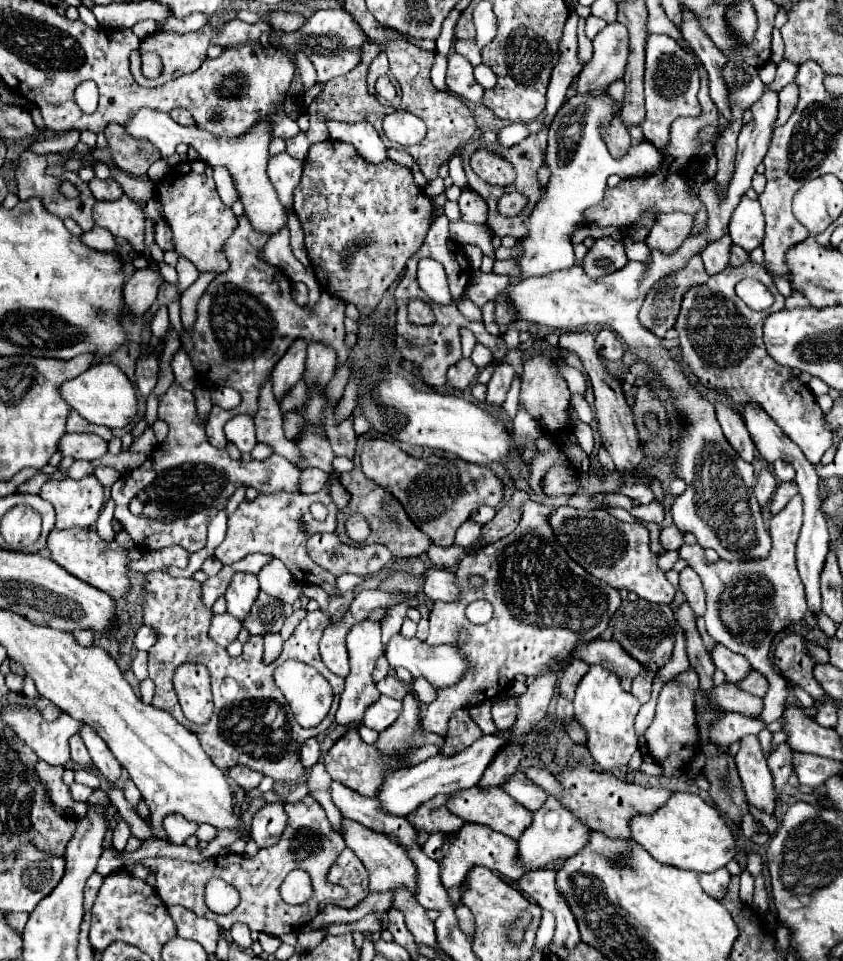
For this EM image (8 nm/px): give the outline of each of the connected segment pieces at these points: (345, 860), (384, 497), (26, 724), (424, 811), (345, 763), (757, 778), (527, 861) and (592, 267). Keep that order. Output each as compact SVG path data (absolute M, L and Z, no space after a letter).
M344 848L342 856L338 856L338 860L334 862L334 866L330 868L330 882L338 884L342 888L346 888L348 898L338 900L340 906L354 906L358 902L362 902L366 898L366 888L368 888L368 870L362 864L362 860L350 850Z
M356 448L354 464L356 466L352 472L340 474L340 480L342 480L344 488L352 494L352 498L350 498L350 504L346 506L346 510L342 514L338 514L338 518L346 520L352 514L362 514L370 524L370 536L368 536L366 544L384 544L398 558L410 558L410 556L426 554L428 548L432 546L432 540L418 526L414 526L414 522L404 512L402 504L398 504L398 500L394 500L394 496L390 496L390 492L386 492L374 480L368 480L364 476L364 472L360 470L360 448Z
M35 705L31 706L4 706L2 710L2 720L12 726L12 730L30 746L34 748L34 752L38 754L40 760L48 762L48 764L66 764L70 760L70 752L68 752L68 740L70 736L74 736L84 722L70 718L66 712L60 714L60 718L56 718L54 722L44 720L40 713L35 710Z
M434 796L428 802L420 804L414 812L410 812L406 816L406 820L414 828L424 830L428 834L434 834L434 832L450 834L450 832L458 830L464 824L464 820L446 810L446 800L448 800L448 796Z
M352 726L338 742L334 742L334 746L326 752L326 756L322 758L324 766L326 766L326 772L332 776L332 780L338 780L340 784L356 790L358 794L364 794L364 796L374 796L378 786L382 784L382 756L380 752L366 744L360 734L358 734L358 728Z
M756 736L740 738L740 750L734 756L734 760L748 802L764 812L774 812L772 776L770 770L766 768L766 758L762 754L758 738Z
M550 796L548 802L538 812L532 812L532 824L518 838L518 864L522 868L532 870L532 868L542 868L558 858L574 856L574 852L582 850L582 846L586 844L588 832L590 828L586 824L570 816L570 812L566 812L566 808L560 808L558 800Z
M598 238L594 246L584 256L582 268L590 278L612 274L628 264L626 256L626 244L624 240L612 240L612 238Z

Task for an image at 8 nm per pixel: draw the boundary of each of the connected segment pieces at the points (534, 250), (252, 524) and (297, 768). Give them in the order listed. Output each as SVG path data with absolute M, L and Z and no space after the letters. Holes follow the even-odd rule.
M608 90L574 94L556 112L550 124L548 148L546 148L546 166L550 168L550 180L542 188L544 192L540 200L534 204L532 212L526 218L528 234L516 242L516 248L522 248L522 256L516 256L512 260L518 262L520 276L512 276L504 290L512 322L518 320L518 310L514 308L514 302L508 298L508 292L518 282L530 276L544 276L556 270L566 270L576 264L572 250L572 234L583 224L584 212L602 200L606 178L616 172L622 172L624 178L638 178L638 176L654 174L660 168L662 154L658 148L654 148L654 144L648 142L632 146L622 160L614 160L610 156L602 132L616 114L618 114L618 104L608 94Z
M331 478L326 482L322 492L313 494L276 492L276 494L260 494L252 502L242 502L240 508L228 518L228 534L226 534L224 542L216 548L216 558L222 564L234 564L234 562L242 560L246 554L252 554L252 552L272 554L274 558L282 560L290 568L290 572L294 574L296 580L300 580L304 584L322 586L328 594L334 594L332 590L334 590L336 576L330 574L328 570L324 570L322 566L318 566L306 552L306 540L312 534L336 530L338 510L334 508L334 502L332 502L329 493L330 480ZM313 502L322 503L328 508L326 520L320 522L310 514L310 504Z
M148 572L144 578L142 590L142 610L144 610L144 624L154 626L156 630L156 644L148 650L148 672L156 684L156 696L152 706L168 710L182 726L190 732L196 732L204 752L208 758L222 770L232 766L248 766L258 770L278 782L296 780L302 776L304 766L300 764L300 746L310 736L324 732L336 714L338 700L344 688L344 678L334 676L322 662L318 652L318 640L328 624L328 616L320 610L308 612L306 618L296 626L294 634L284 642L284 650L274 664L262 664L262 638L250 636L244 644L244 650L238 658L230 658L228 652L214 644L208 630L213 613L202 602L202 584L194 578L170 578L166 572ZM286 660L300 660L304 664L316 666L324 674L324 678L332 684L334 702L332 708L322 720L322 724L314 728L302 728L296 724L280 688L274 684L274 670ZM184 662L190 664L204 664L212 676L212 694L214 694L214 714L212 720L198 726L190 724L178 704L178 696L174 694L174 670Z

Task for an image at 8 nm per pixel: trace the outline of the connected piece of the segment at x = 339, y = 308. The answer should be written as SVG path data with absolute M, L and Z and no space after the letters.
M246 216L238 218L234 234L224 244L222 252L230 262L230 272L216 276L202 298L198 300L198 320L192 332L182 332L182 344L188 350L194 368L214 380L222 382L242 394L242 402L234 410L224 410L213 406L210 420L206 424L206 434L210 444L224 448L224 424L236 414L254 414L258 408L258 392L262 380L268 378L274 364L284 356L286 348L298 336L306 340L320 340L336 348L338 362L350 358L350 350L344 342L344 308L346 304L324 292L316 302L316 312L302 308L292 298L292 282L288 276L262 260L262 248L268 242L266 232L256 232Z

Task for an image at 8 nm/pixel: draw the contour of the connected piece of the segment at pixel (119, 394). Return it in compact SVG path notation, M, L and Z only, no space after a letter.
M100 362L90 366L80 376L66 380L60 386L60 396L70 404L72 410L76 410L84 420L92 424L102 424L110 430L124 428L134 416L136 416L136 394L134 386L128 380L128 376L112 362Z

